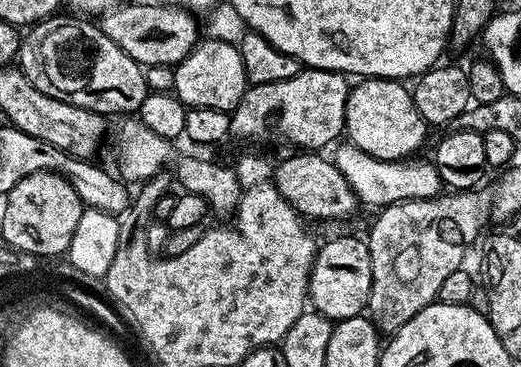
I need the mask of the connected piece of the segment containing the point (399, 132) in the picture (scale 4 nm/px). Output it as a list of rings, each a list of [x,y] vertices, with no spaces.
[[[363,78],[350,87],[345,108],[345,134],[349,142],[381,161],[410,159],[410,154],[427,138],[429,127],[417,112],[411,90],[402,81]]]

